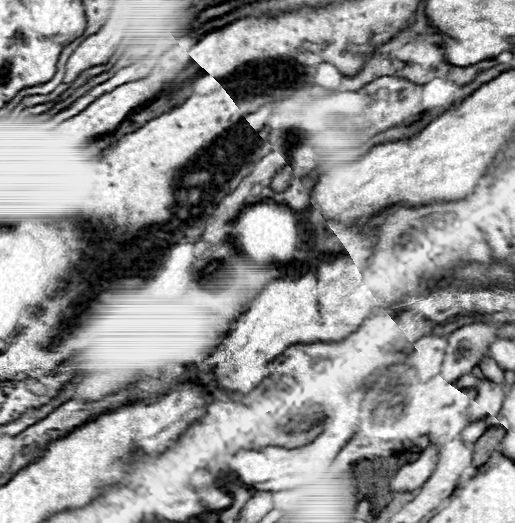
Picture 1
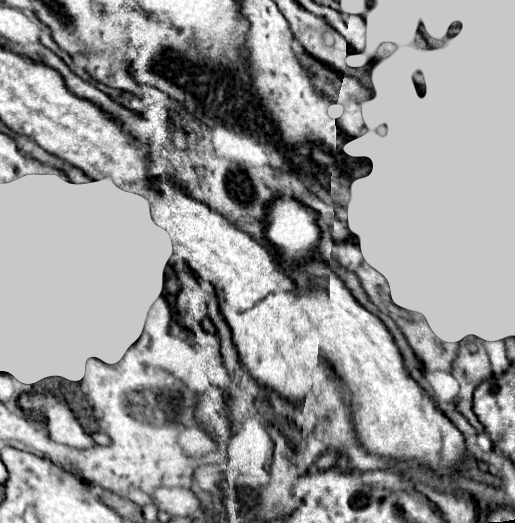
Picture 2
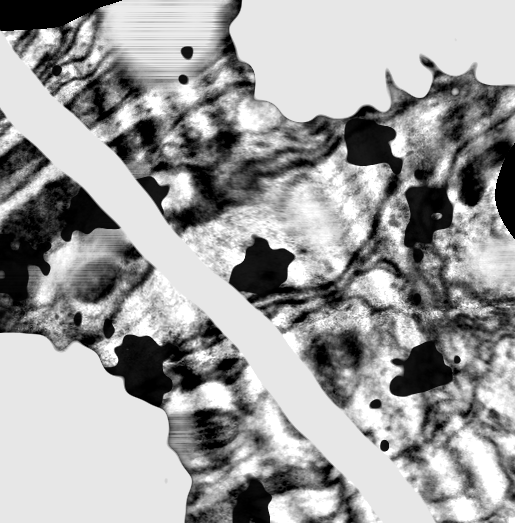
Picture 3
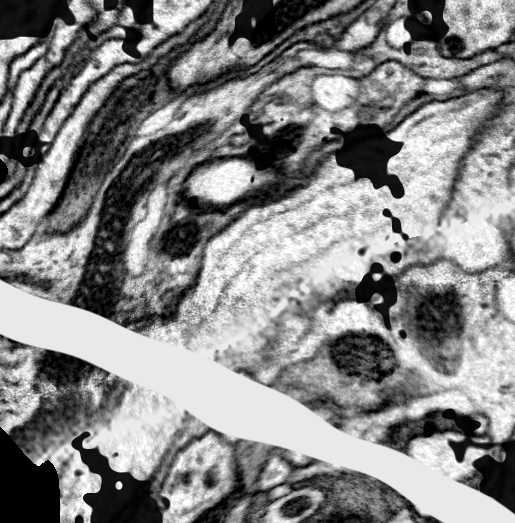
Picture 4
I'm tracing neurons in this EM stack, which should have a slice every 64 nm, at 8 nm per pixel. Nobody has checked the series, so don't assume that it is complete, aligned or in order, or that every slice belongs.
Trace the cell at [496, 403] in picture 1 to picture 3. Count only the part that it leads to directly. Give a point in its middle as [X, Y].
[461, 387]

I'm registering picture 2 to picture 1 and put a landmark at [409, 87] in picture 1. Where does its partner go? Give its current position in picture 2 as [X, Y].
[447, 361]

